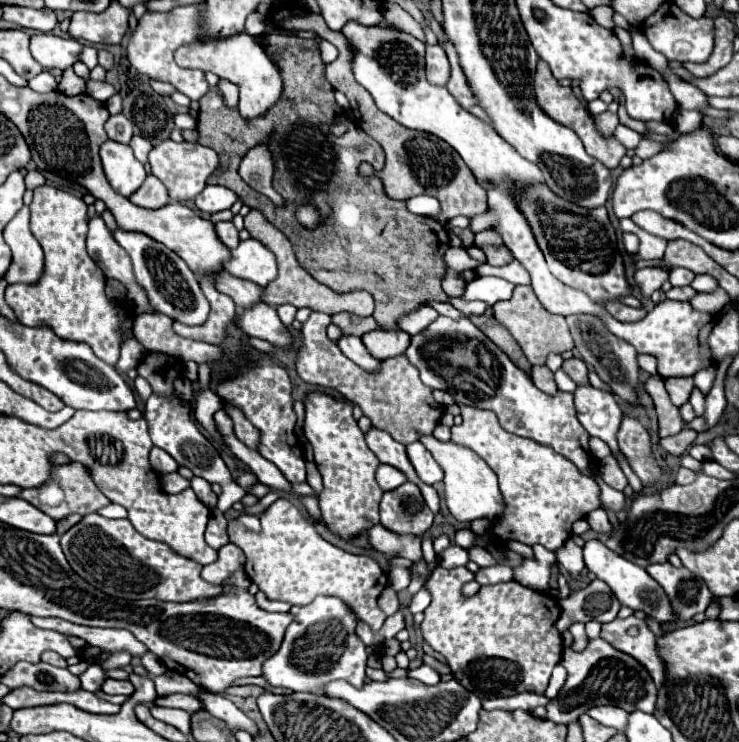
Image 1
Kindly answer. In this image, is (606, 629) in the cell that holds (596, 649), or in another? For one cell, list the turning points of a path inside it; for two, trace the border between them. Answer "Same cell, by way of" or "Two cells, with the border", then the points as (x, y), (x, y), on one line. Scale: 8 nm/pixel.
Two cells, with the border (601, 637), (606, 643), (613, 646), (615, 650), (620, 650), (623, 654), (628, 654), (637, 662), (640, 662), (658, 689)

